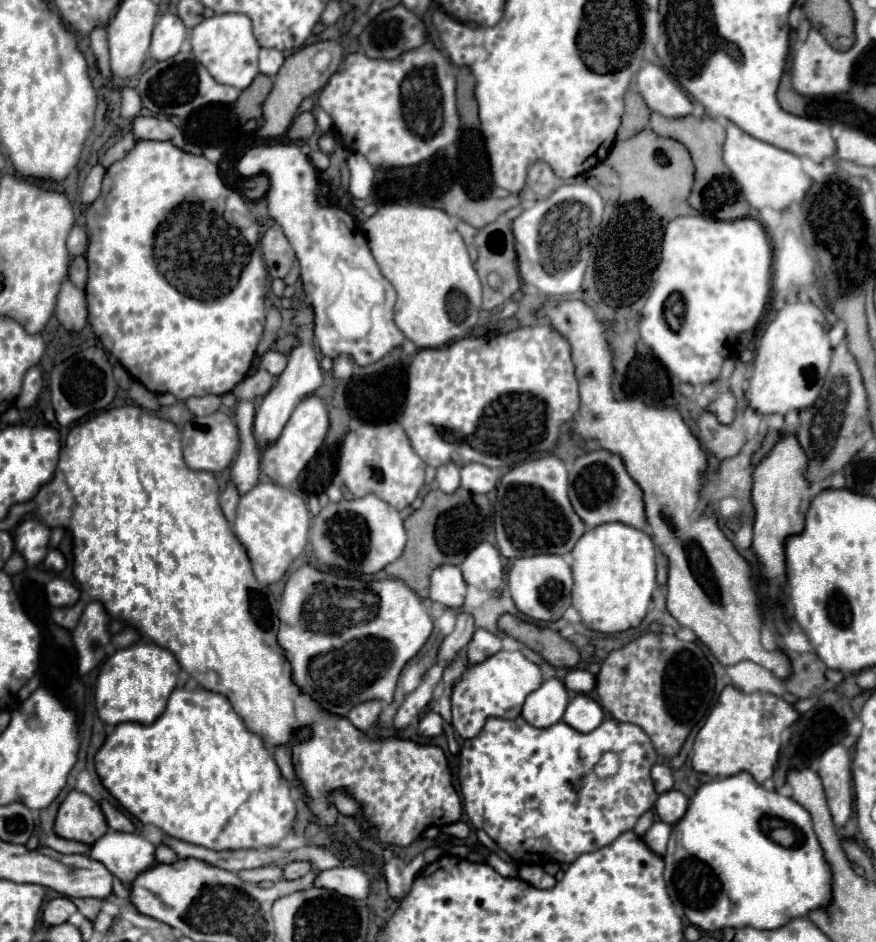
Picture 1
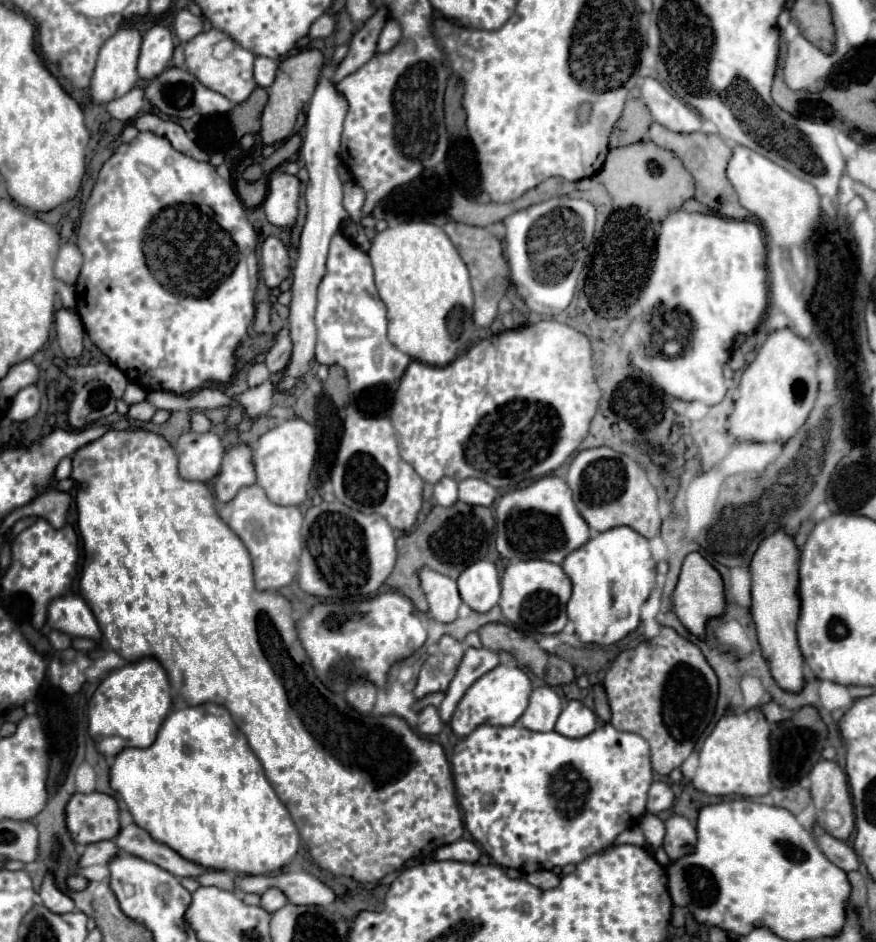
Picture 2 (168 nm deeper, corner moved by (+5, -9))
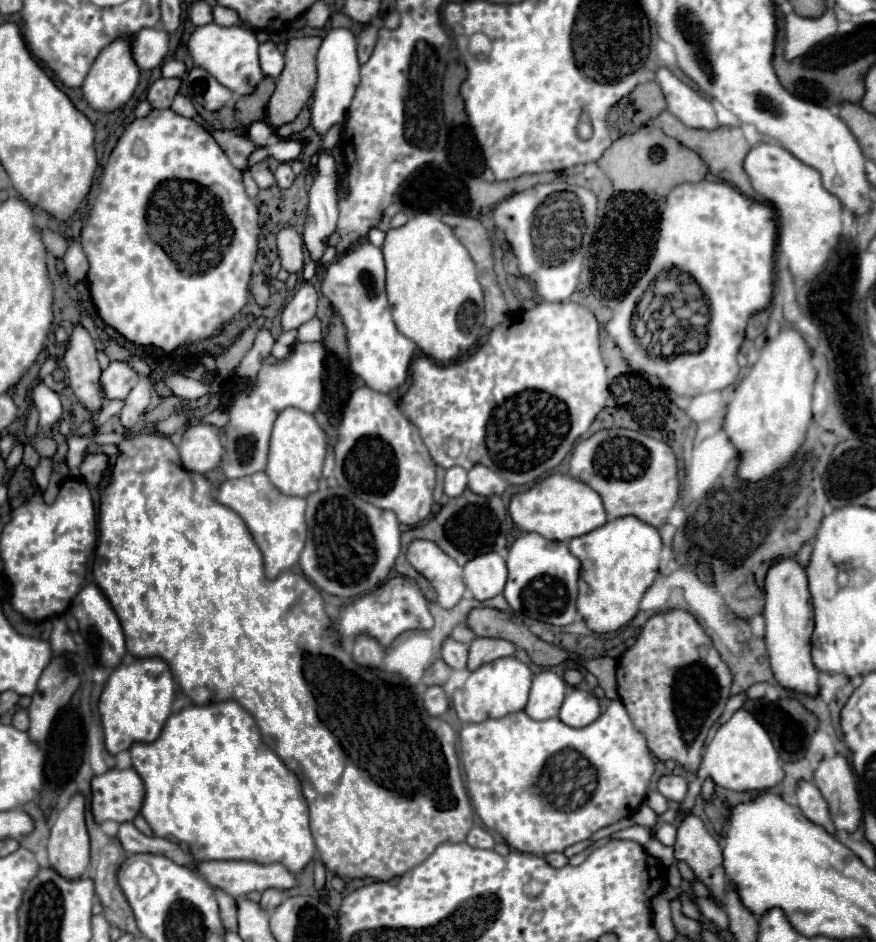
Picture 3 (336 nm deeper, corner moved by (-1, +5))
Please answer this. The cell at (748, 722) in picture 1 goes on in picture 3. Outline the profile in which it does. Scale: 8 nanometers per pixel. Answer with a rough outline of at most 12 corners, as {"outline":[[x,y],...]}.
{"outline":[[737,710],[709,742],[705,778],[735,792],[783,780],[767,730]]}

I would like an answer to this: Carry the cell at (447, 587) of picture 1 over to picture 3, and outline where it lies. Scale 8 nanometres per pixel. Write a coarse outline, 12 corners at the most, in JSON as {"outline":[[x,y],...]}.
{"outline":[[413,540],[409,564],[453,608],[465,592],[463,568],[431,540]]}

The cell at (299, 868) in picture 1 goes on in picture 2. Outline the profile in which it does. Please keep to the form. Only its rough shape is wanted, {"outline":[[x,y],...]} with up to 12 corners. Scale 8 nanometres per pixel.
{"outline":[[269,888],[261,896],[267,912],[283,908],[289,900],[279,888]]}

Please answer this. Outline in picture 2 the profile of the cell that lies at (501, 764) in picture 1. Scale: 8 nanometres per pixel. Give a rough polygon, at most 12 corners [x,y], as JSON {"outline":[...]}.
{"outline":[[483,724],[451,756],[463,820],[523,874],[635,826],[647,742]]}

